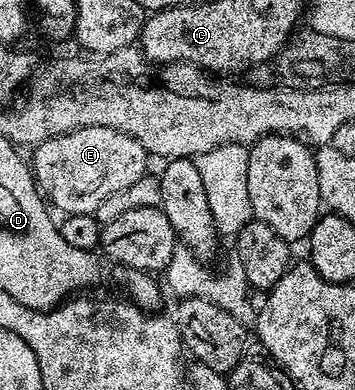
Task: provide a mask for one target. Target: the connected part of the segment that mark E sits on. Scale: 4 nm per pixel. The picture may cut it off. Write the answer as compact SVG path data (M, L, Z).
M108 126L79 127L64 135L48 136L41 142L43 143L36 149L33 157L31 156L32 172L50 204L61 209L65 215L94 214L101 201L133 185L133 181L137 181L149 171L147 150L129 133Z

